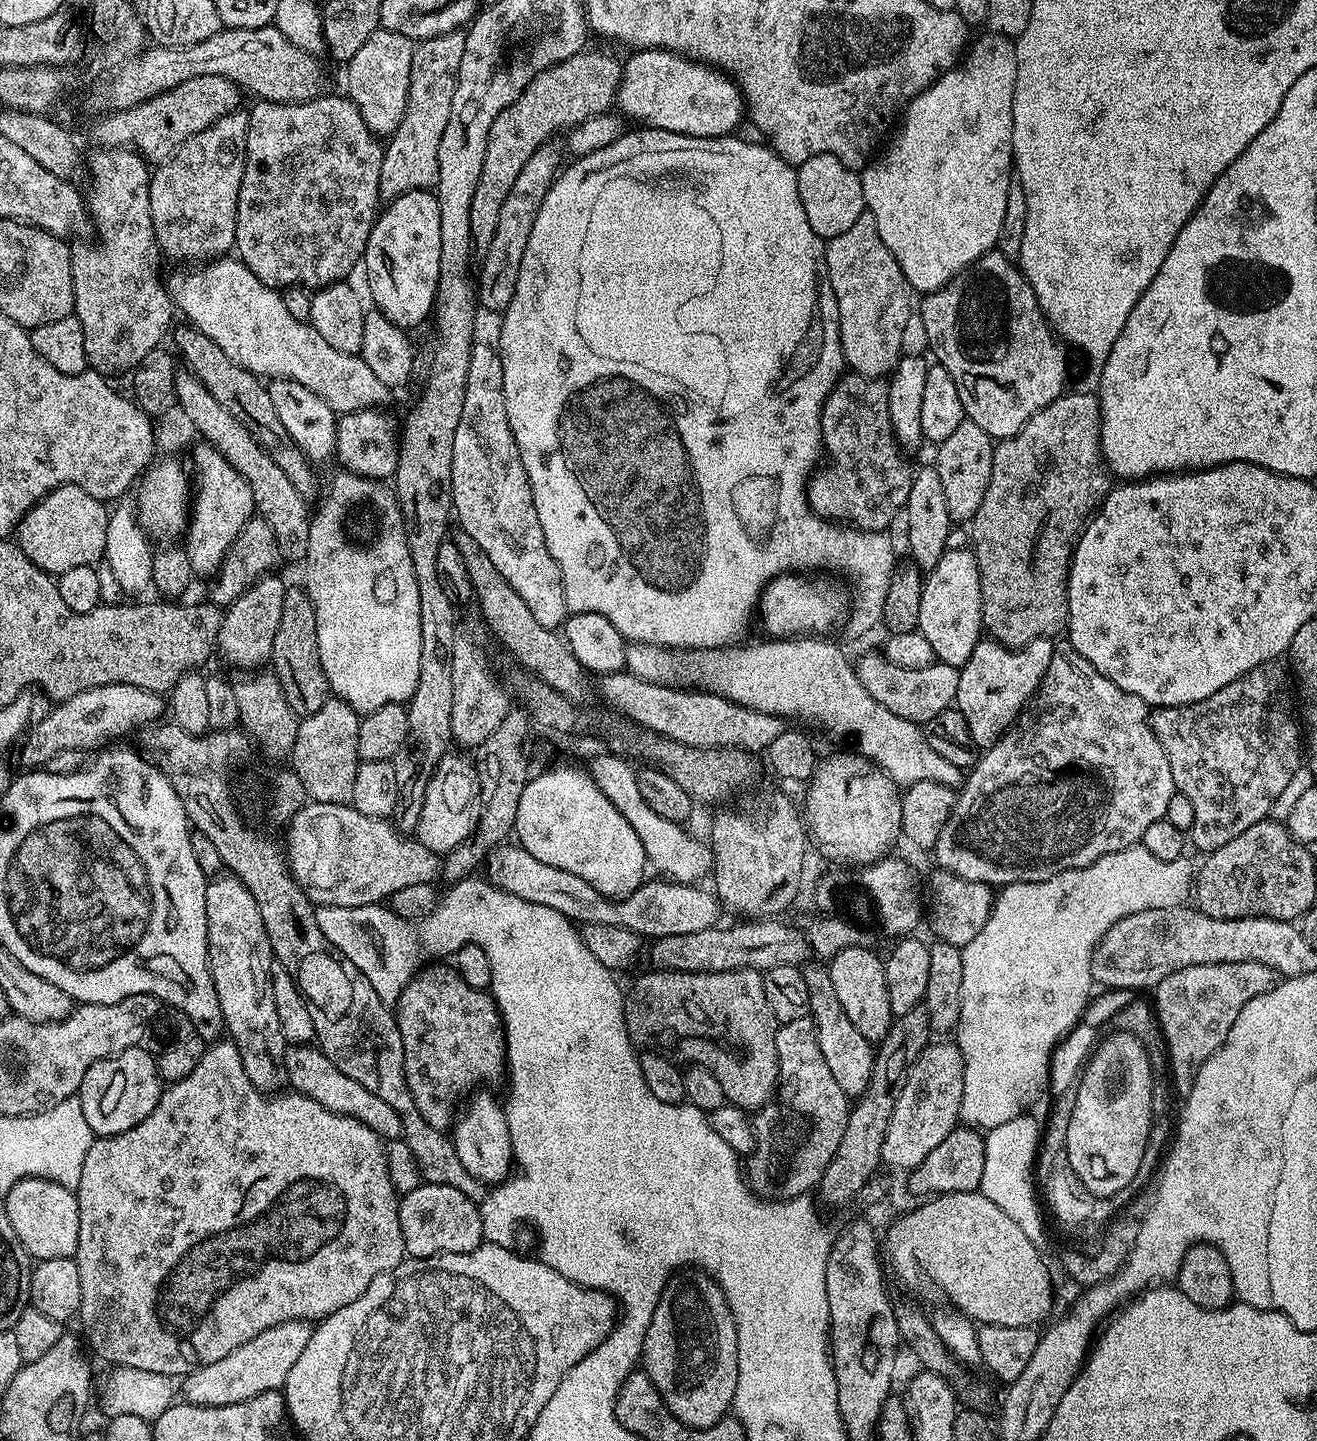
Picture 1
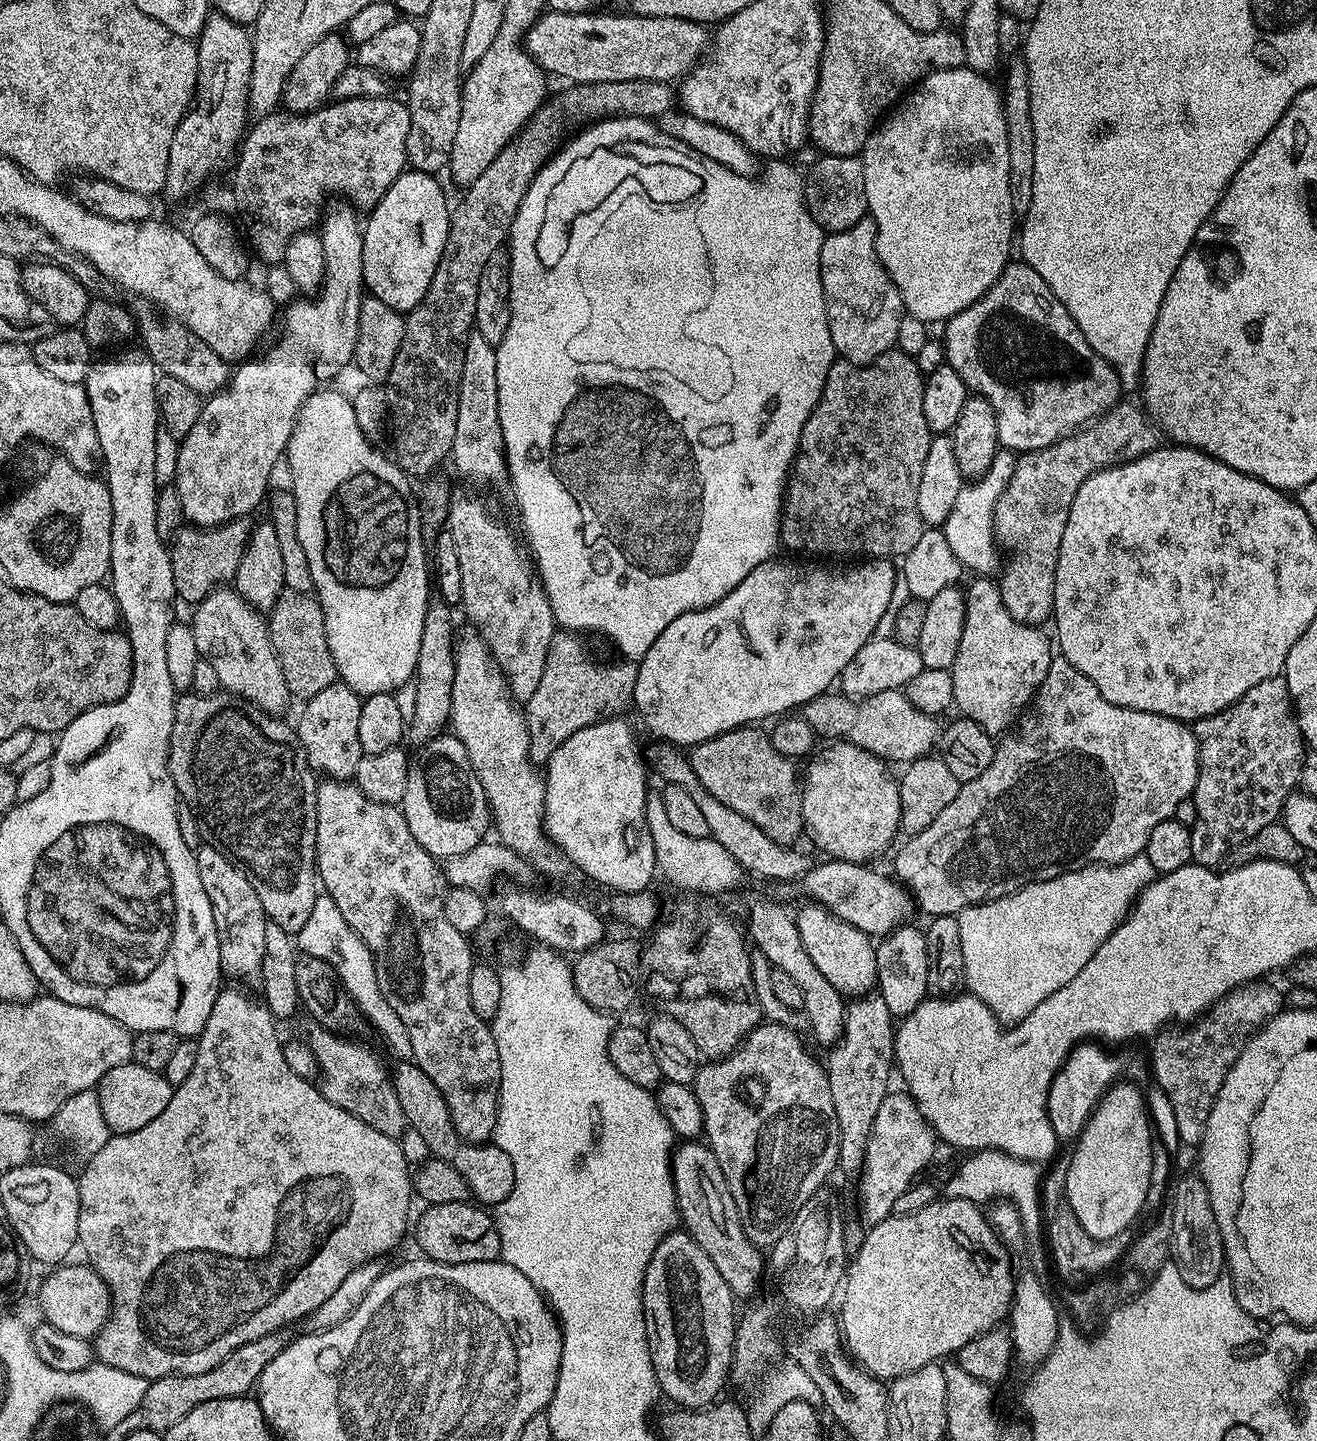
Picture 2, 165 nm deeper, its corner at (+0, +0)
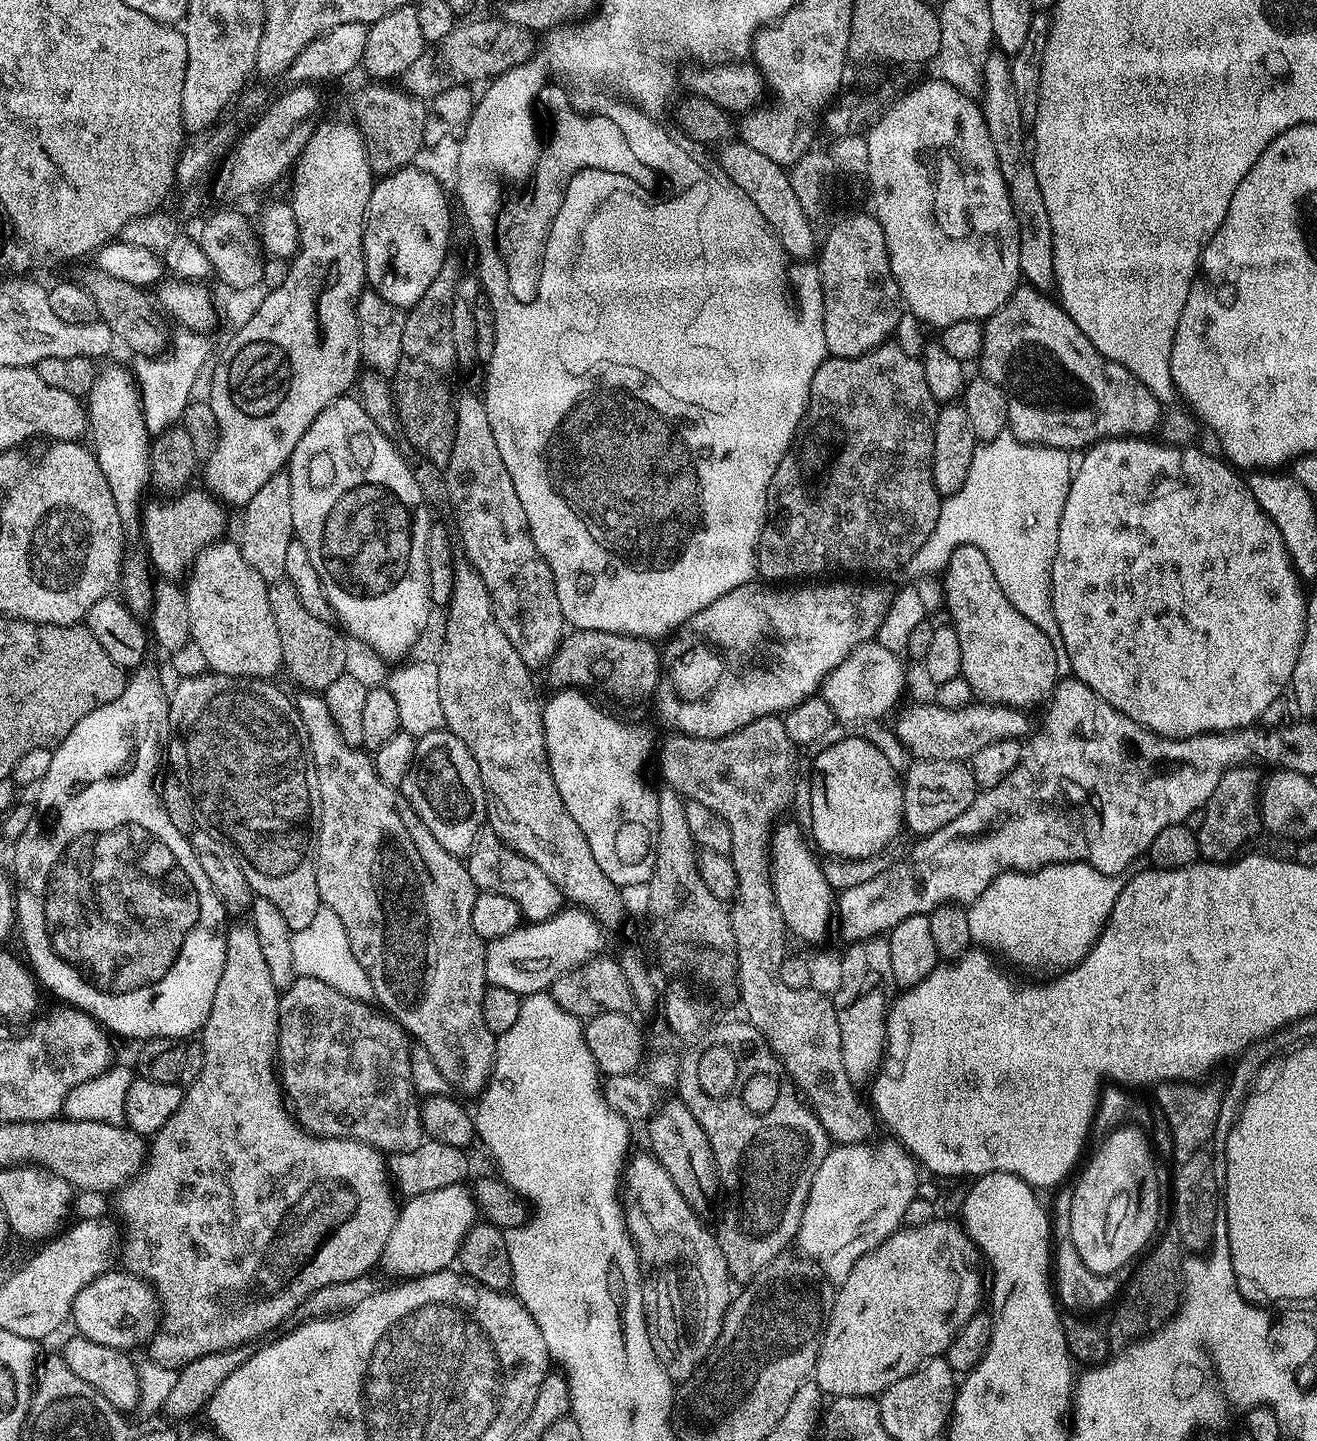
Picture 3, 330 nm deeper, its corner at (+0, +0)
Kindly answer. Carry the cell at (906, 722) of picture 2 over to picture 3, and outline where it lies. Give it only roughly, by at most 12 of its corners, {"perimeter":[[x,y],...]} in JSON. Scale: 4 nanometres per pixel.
{"perimeter":[[912,704],[896,736],[916,760],[967,761],[1030,732],[1018,708]]}

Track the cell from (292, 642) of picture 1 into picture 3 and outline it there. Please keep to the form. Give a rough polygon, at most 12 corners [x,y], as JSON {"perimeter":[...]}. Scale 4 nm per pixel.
{"perimeter":[[287,579],[268,585],[283,671],[323,693],[349,667],[341,629]]}

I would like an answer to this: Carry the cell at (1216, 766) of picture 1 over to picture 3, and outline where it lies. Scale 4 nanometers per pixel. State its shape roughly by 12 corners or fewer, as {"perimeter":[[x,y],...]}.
{"perimeter":[[1229,770],[1195,832],[1223,864],[1261,831],[1262,776]]}

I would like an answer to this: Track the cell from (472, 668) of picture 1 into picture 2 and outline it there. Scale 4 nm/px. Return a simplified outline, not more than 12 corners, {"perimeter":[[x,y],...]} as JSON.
{"perimeter":[[472,492],[460,604],[526,702],[558,630],[521,537]]}

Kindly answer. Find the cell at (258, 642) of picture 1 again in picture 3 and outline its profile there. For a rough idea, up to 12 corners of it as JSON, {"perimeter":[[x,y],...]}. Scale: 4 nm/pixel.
{"perimeter":[[274,474],[243,505],[242,558],[285,579],[290,478]]}

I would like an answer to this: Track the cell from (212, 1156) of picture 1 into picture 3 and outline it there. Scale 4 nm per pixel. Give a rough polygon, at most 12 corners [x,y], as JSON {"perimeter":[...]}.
{"perimeter":[[226,932],[202,1074],[118,1192],[177,1370],[379,1265],[385,1157],[286,1107]]}

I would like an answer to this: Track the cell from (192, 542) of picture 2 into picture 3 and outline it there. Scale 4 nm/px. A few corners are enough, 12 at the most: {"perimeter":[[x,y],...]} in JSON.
{"perimeter":[[185,490],[143,509],[147,559],[179,581],[225,535],[225,505]]}

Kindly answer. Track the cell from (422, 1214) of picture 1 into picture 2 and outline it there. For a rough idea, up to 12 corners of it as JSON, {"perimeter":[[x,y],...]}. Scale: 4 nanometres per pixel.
{"perimeter":[[468,1200],[429,1204],[415,1221],[439,1264],[500,1259],[493,1217]]}

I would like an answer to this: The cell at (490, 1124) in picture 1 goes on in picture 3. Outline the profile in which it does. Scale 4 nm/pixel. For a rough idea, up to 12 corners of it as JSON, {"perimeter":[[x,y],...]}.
{"perimeter":[[294,703],[320,903],[375,1003],[459,1095],[496,1060],[476,883]]}

